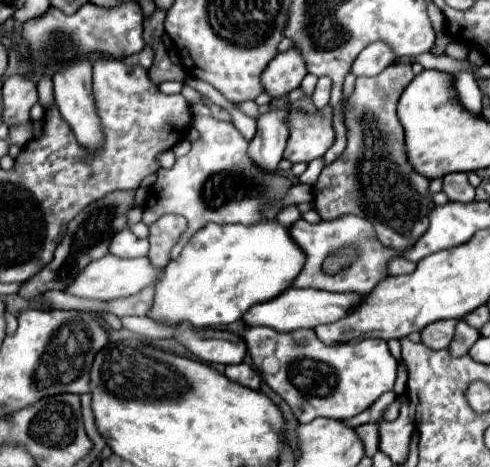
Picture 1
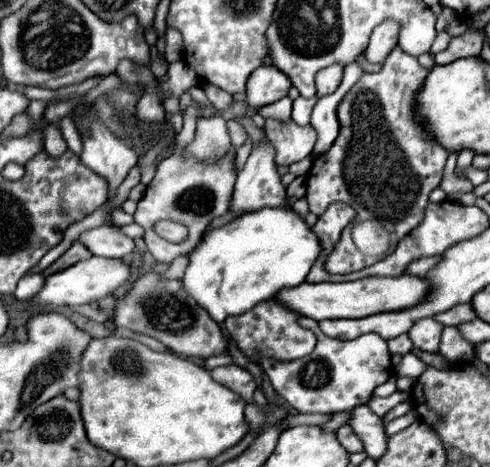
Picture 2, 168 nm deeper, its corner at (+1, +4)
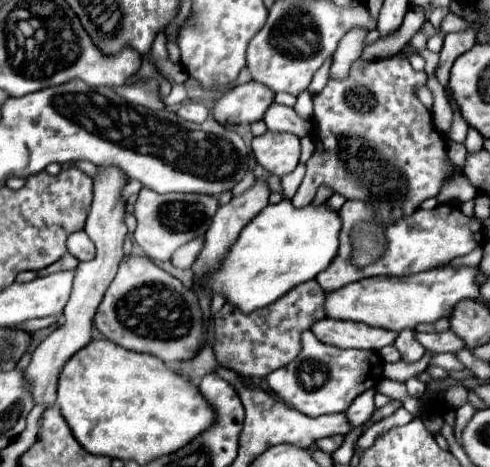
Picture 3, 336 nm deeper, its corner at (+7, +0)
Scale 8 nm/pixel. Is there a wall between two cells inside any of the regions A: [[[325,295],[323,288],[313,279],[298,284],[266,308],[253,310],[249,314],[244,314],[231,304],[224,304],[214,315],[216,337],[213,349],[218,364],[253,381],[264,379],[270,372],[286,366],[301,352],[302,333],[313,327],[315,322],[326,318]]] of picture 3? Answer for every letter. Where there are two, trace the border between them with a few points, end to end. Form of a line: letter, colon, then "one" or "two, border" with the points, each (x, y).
A: one

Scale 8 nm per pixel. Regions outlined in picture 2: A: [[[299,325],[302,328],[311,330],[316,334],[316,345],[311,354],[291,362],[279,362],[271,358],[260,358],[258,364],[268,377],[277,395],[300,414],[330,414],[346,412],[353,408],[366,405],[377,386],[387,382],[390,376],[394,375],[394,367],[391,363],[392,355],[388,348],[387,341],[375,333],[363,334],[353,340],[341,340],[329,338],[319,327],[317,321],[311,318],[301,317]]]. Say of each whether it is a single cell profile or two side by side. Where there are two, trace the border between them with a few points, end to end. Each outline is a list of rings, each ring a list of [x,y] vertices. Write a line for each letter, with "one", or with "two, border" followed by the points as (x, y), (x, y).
A: one

